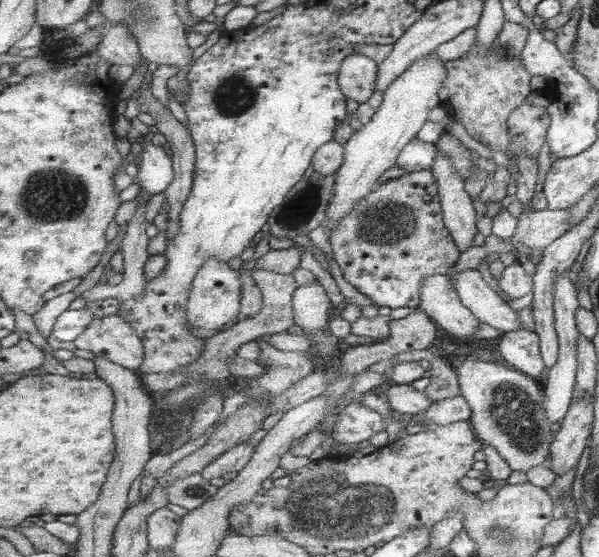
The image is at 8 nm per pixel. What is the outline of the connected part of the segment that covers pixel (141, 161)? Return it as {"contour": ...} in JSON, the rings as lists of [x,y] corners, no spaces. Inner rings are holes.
{"contour":[[[153,142],[143,143],[137,160],[137,180],[151,194],[164,193],[175,179],[173,160],[161,146]]]}

